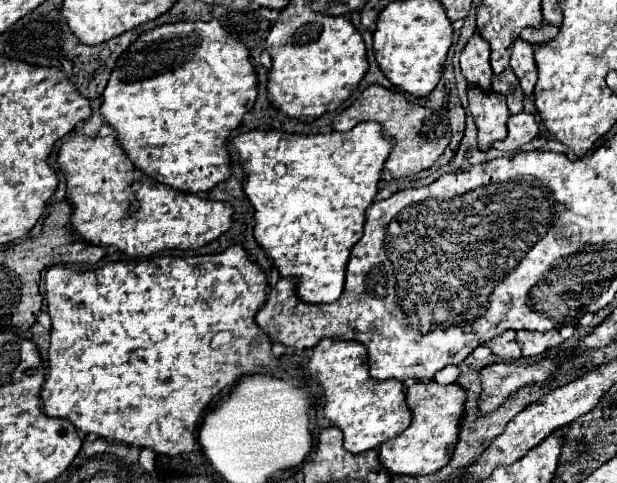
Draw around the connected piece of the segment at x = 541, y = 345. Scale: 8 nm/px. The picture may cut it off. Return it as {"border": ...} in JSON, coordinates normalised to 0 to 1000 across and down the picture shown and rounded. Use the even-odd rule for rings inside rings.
{"border":[[[903,681],[883,685],[883,689],[867,689],[867,685],[841,685],[838,689],[838,710],[848,727],[848,739],[867,739],[883,731],[893,718],[903,718],[912,710],[909,694]]]}

